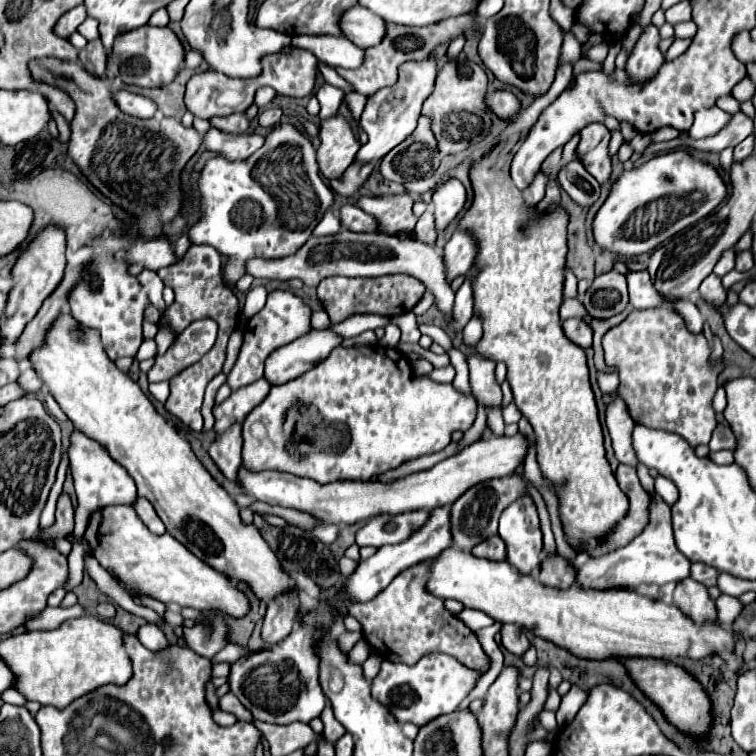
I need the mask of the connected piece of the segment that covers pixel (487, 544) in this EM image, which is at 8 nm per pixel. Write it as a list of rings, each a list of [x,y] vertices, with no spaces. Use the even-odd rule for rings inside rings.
[[[493,536],[487,538],[485,542],[479,542],[471,554],[479,556],[479,558],[489,558],[489,560],[505,560],[505,542],[501,540],[501,536]]]

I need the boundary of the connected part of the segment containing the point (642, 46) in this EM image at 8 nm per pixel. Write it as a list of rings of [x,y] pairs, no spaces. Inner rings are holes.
[[[649,24],[647,28],[643,28],[639,40],[635,42],[633,50],[631,50],[631,56],[627,60],[627,66],[625,70],[629,72],[629,76],[637,82],[643,82],[643,80],[649,80],[657,70],[659,66],[665,62],[663,60],[663,54],[659,52],[659,28]]]

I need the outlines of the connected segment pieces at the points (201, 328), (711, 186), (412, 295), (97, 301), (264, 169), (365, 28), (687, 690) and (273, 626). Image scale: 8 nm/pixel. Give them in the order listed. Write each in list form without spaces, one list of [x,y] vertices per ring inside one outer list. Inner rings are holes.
[[[195,320],[189,328],[185,328],[171,348],[159,358],[147,372],[149,382],[163,382],[181,372],[185,366],[201,360],[215,344],[217,338],[217,322],[213,320]]]
[[[685,150],[657,154],[639,168],[621,174],[593,220],[593,234],[605,250],[637,256],[699,222],[725,198],[727,186],[713,164],[697,160]]]
[[[405,274],[379,276],[379,278],[345,278],[345,276],[327,276],[317,286],[317,296],[325,306],[331,322],[343,322],[355,314],[379,314],[379,316],[399,316],[411,312],[413,306],[421,300],[425,286],[421,281]]]
[[[111,234],[105,240],[93,240],[89,244],[89,248],[93,250],[89,270],[69,294],[71,316],[81,322],[81,326],[95,328],[99,332],[103,350],[111,360],[117,360],[121,356],[135,356],[139,344],[143,342],[143,310],[149,304],[147,294],[139,286],[137,278],[131,278],[127,274],[127,264],[119,258],[119,252],[127,246],[129,242],[125,238],[119,238],[117,234]]]
[[[279,124],[265,138],[263,148],[243,162],[229,162],[223,156],[211,158],[201,172],[199,194],[203,214],[187,234],[195,244],[209,244],[229,258],[225,266],[225,280],[229,282],[237,282],[245,274],[243,264],[249,258],[273,260],[295,254],[307,242],[325,210],[333,204],[333,190],[319,174],[313,144],[291,124]]]
[[[357,4],[343,14],[341,30],[359,48],[369,48],[377,46],[377,42],[385,38],[387,24],[381,18],[377,18],[371,10],[365,10]]]
[[[625,658],[623,662],[629,670],[629,674],[633,676],[635,684],[655,702],[659,704],[659,708],[663,710],[663,714],[667,716],[667,720],[671,724],[675,724],[679,730],[683,730],[685,734],[703,738],[709,730],[709,696],[705,694],[705,690],[701,688],[701,684],[691,678],[683,668],[673,666],[667,660],[641,660],[641,658]]]
[[[297,592],[283,594],[267,604],[267,614],[261,628],[261,638],[267,646],[281,642],[293,632],[297,624],[297,608],[299,608]]]

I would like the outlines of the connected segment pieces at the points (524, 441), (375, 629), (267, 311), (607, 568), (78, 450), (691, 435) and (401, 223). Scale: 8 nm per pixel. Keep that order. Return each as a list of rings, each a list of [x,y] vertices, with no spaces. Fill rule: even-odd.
[[[517,432],[515,436],[487,436],[479,442],[467,446],[463,452],[435,464],[433,468],[417,474],[409,474],[389,486],[381,482],[331,482],[317,484],[315,480],[297,478],[285,472],[261,472],[253,474],[245,468],[239,470],[239,482],[253,494],[259,502],[277,504],[283,508],[297,508],[311,512],[313,516],[325,520],[327,524],[355,524],[359,520],[369,520],[381,512],[397,514],[405,510],[433,510],[445,504],[453,504],[467,488],[491,480],[515,474],[515,470],[525,462],[531,440]]]
[[[433,560],[419,562],[393,578],[393,582],[381,590],[369,602],[347,600],[349,616],[357,618],[363,626],[365,640],[385,658],[403,664],[415,664],[423,654],[429,652],[445,652],[457,658],[461,664],[473,670],[487,672],[489,658],[477,642],[475,634],[445,608],[445,600],[427,592],[427,572]]]
[[[273,290],[273,292],[269,292],[265,308],[257,316],[253,316],[249,320],[249,332],[245,332],[239,358],[237,358],[231,374],[227,376],[227,382],[229,382],[231,390],[237,390],[237,388],[241,388],[245,384],[251,384],[251,382],[259,380],[263,376],[265,358],[273,350],[277,350],[277,348],[305,336],[309,332],[309,328],[311,328],[311,308],[299,296],[295,296],[289,290]]]
[[[653,492],[651,520],[649,520],[647,528],[637,538],[633,538],[627,546],[623,546],[611,554],[605,554],[601,558],[599,556],[589,558],[585,564],[581,564],[577,570],[577,582],[583,584],[585,588],[599,588],[599,590],[629,588],[639,594],[671,603],[676,582],[689,578],[689,568],[691,568],[691,562],[677,550],[675,540],[673,540],[671,508],[661,500],[659,494]],[[659,590],[664,592],[662,597],[659,596]]]
[[[75,430],[73,438],[71,438],[69,460],[71,460],[71,474],[73,474],[73,480],[75,480],[75,492],[77,492],[79,506],[75,510],[75,525],[73,529],[75,541],[72,544],[72,551],[68,556],[69,578],[64,587],[66,592],[72,591],[77,587],[84,577],[83,557],[88,549],[82,540],[91,510],[97,510],[97,508],[103,508],[103,506],[109,506],[109,504],[129,504],[129,506],[135,506],[135,502],[137,502],[137,486],[135,486],[133,478],[127,474],[127,470],[123,470],[123,466],[119,466],[103,450],[103,446],[99,442],[91,440],[85,434]]]
[[[661,306],[657,310],[631,310],[619,326],[603,336],[603,352],[605,364],[617,368],[619,374],[617,390],[613,394],[603,394],[605,406],[615,398],[621,398],[635,424],[677,433],[693,448],[707,444],[709,438],[711,452],[737,448],[737,438],[731,426],[717,426],[715,410],[711,406],[721,366],[715,370],[709,368],[711,352],[705,336],[691,334],[685,328],[681,314],[673,308]]]
[[[409,194],[401,196],[369,196],[369,212],[379,220],[379,228],[395,234],[399,232],[411,232],[415,228],[417,218],[411,212],[413,198]]]

